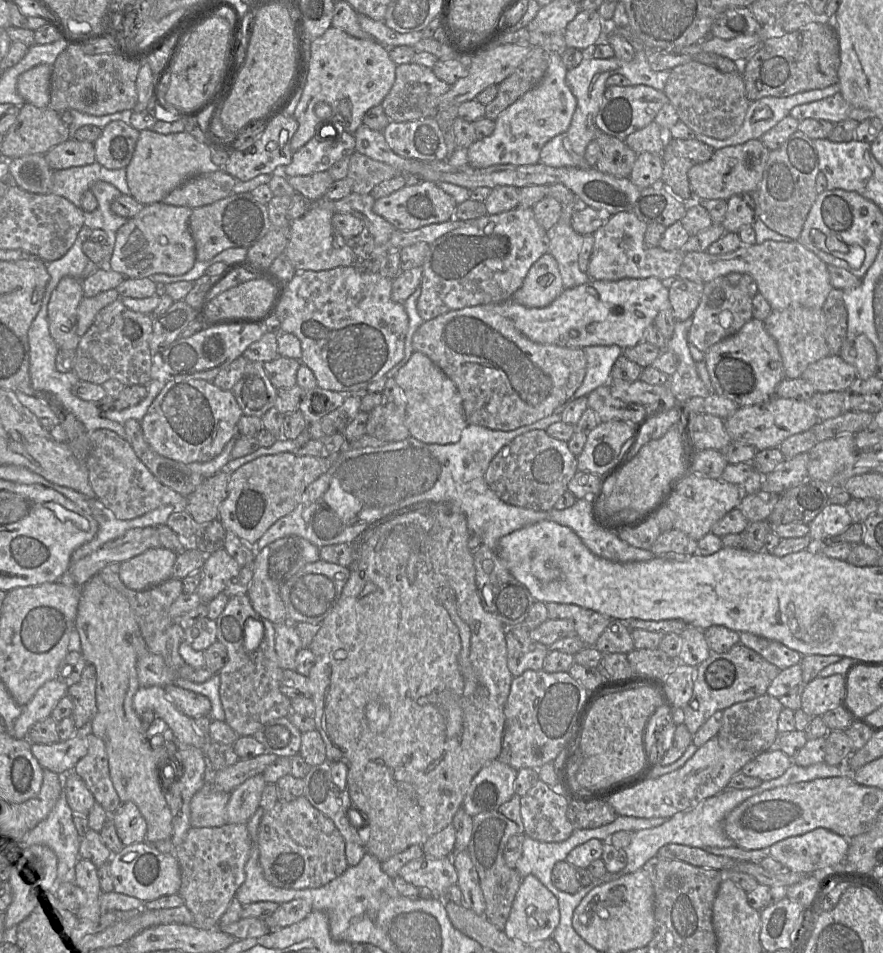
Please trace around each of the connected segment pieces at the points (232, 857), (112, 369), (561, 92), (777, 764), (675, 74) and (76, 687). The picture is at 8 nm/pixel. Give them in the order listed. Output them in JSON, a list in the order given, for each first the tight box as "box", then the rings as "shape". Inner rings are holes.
[{"box":[174,823,251,931],"shape":[[[226,823],[215,827],[192,827],[186,834],[182,844],[174,848],[174,855],[178,860],[181,873],[181,885],[178,893],[184,899],[184,905],[193,914],[193,926],[210,931],[221,931],[219,920],[245,880],[245,864],[250,847],[251,838],[247,824]]]},{"box":[74,299,154,384],"shape":[[[119,299],[101,309],[76,349],[74,371],[79,380],[104,383],[118,378],[126,384],[148,384],[152,352],[149,347],[154,317],[128,309]]]},{"box":[468,51,577,169],"shape":[[[551,51],[548,68],[543,79],[511,104],[495,120],[493,133],[472,143],[468,150],[471,167],[484,169],[493,165],[537,164],[543,146],[570,126],[577,100],[566,81],[568,68],[561,60],[560,51]]]},{"box":[741,749,793,781],"shape":[[[771,749],[755,756],[741,769],[741,773],[769,781],[782,776],[793,764],[793,759],[780,749]]]},{"box":[663,60,750,139],"shape":[[[695,60],[671,69],[663,92],[676,109],[680,121],[693,132],[716,139],[727,139],[741,128],[750,104],[744,80],[739,72],[725,73]]]},{"box":[67,663,97,730],"shape":[[[87,663],[80,680],[67,689],[74,703],[71,717],[77,730],[86,729],[97,711],[95,690],[96,669],[93,664]]]}]

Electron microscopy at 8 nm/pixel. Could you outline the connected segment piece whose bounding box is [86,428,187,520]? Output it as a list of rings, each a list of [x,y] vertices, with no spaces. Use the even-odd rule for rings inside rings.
[[[106,428],[89,432],[91,450],[86,459],[89,482],[96,498],[118,519],[133,519],[165,505],[186,510],[186,497],[164,485],[150,472],[136,455],[129,439]]]

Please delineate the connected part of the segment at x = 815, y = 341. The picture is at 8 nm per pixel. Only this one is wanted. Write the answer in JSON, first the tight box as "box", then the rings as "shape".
{"box":[764,307,830,378],"shape":[[[789,307],[773,310],[764,320],[767,332],[775,340],[784,368],[784,378],[801,378],[805,369],[830,355],[826,342],[826,322],[822,309]]]}

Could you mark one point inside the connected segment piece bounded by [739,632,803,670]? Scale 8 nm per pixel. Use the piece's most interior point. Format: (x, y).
(775, 652)

